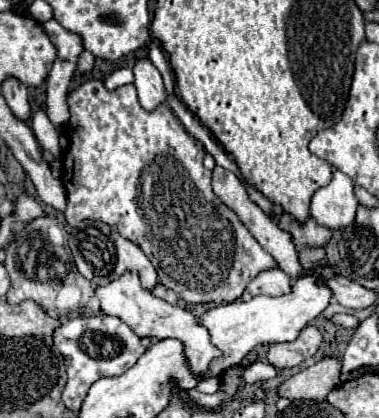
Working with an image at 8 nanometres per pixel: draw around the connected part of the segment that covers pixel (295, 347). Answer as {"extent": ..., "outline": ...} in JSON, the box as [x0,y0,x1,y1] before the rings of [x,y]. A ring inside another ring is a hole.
{"extent":[267,325,323,369],"outline":[[[307,325],[295,341],[271,345],[271,349],[267,353],[267,361],[277,369],[295,367],[301,361],[311,359],[317,353],[321,341],[323,341],[323,337],[321,337],[319,329],[313,325]]]}

